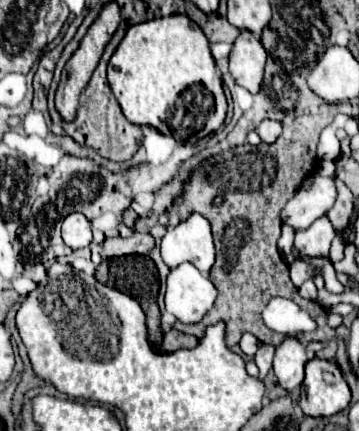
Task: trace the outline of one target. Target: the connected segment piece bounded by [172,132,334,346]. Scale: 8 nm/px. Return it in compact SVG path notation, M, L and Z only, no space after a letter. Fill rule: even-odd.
M282 132L274 144L256 146L256 152L240 152L236 158L212 156L186 182L184 186L186 198L180 204L180 210L172 216L172 222L178 220L178 216L180 220L186 220L192 212L198 212L210 220L218 252L216 262L210 270L210 278L218 288L218 298L216 306L204 316L200 324L184 326L182 322L176 322L174 324L176 330L192 334L200 340L204 336L204 328L216 322L224 322L228 346L238 344L244 332L254 334L264 344L278 346L284 340L284 334L276 334L264 326L262 310L272 296L284 296L284 298L294 298L294 302L300 304L304 310L308 310L318 324L318 330L298 336L302 342L310 340L324 342L334 338L334 330L326 324L328 316L326 310L318 302L304 300L298 294L298 290L290 282L288 266L280 260L280 254L276 250L276 242L280 238L280 218L278 218L280 206L284 206L284 202L292 198L294 190L300 188L300 184L316 172L316 168L300 168L300 166L276 168L280 156L288 156L286 140L288 136L286 132Z

